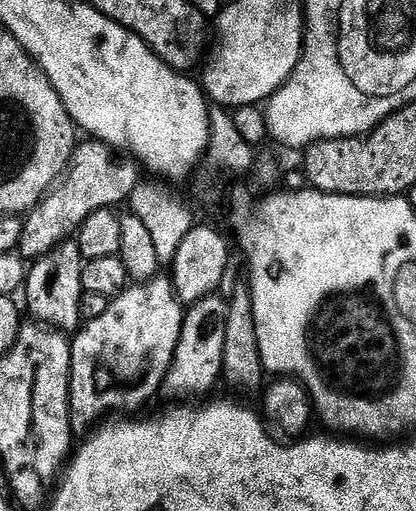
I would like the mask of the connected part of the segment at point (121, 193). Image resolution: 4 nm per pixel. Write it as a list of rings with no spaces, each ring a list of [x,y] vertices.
[[[89,138],[86,141],[86,144],[85,141],[78,143],[71,167],[60,181],[59,187],[50,191],[45,199],[24,217],[25,229],[21,235],[19,252],[26,261],[36,262],[47,253],[54,252],[60,244],[66,243],[70,237],[80,232],[83,222],[87,222],[87,218],[91,218],[95,210],[116,209],[117,204],[124,205],[129,195],[137,188],[139,165],[136,160],[128,155],[118,154],[102,140]]]

